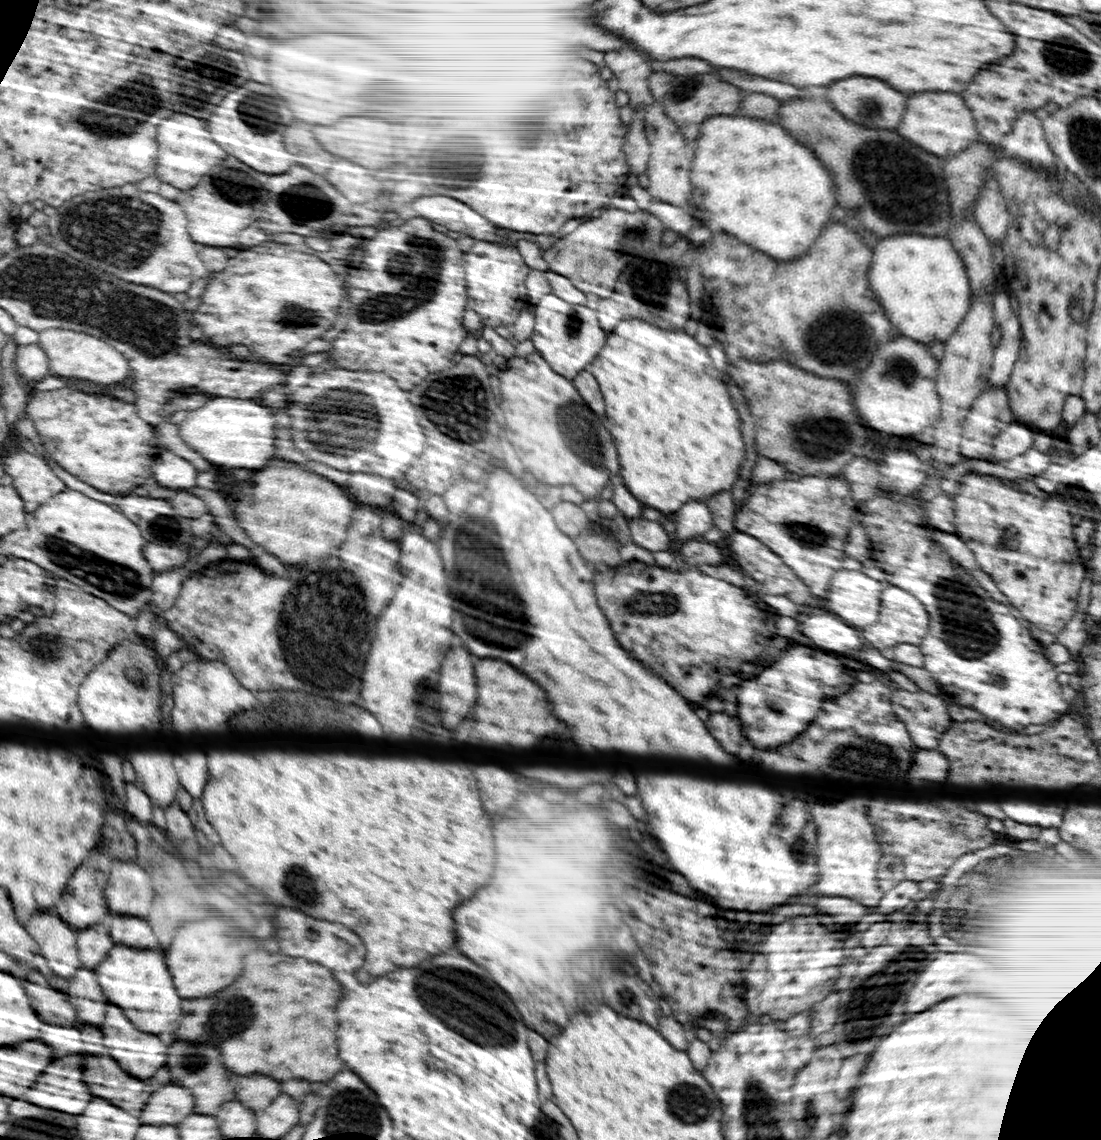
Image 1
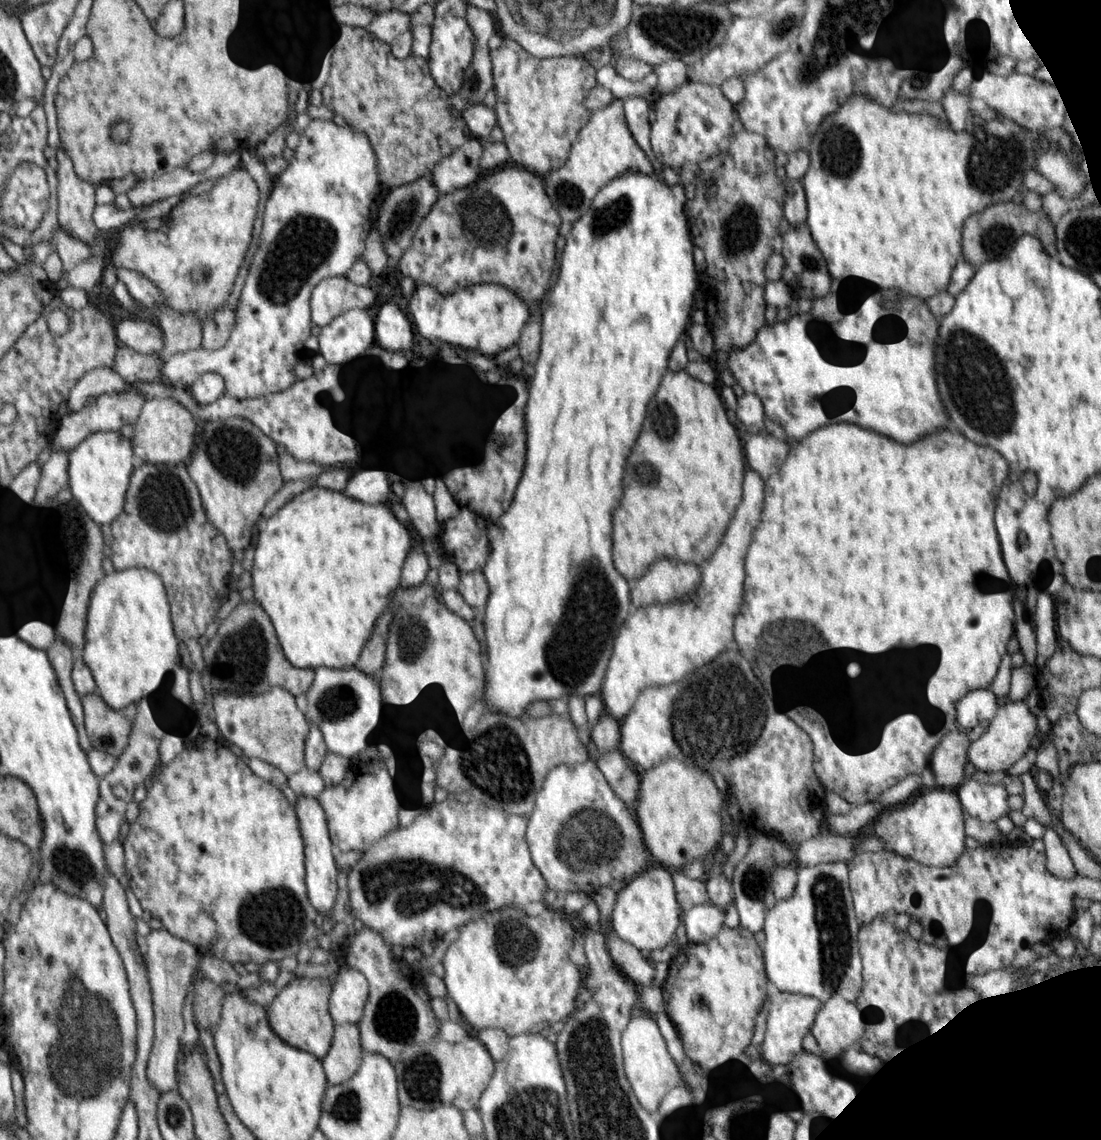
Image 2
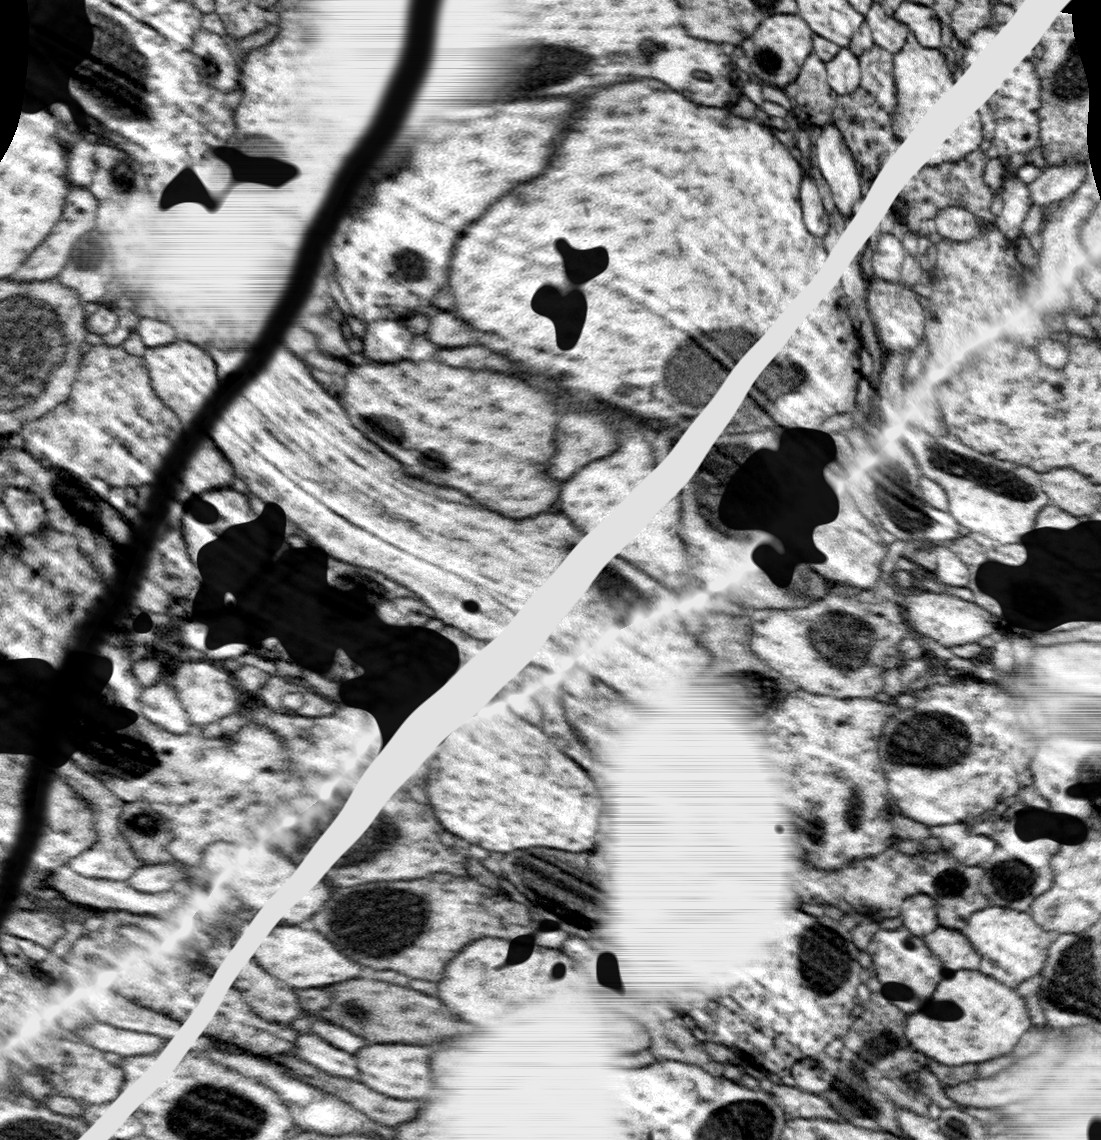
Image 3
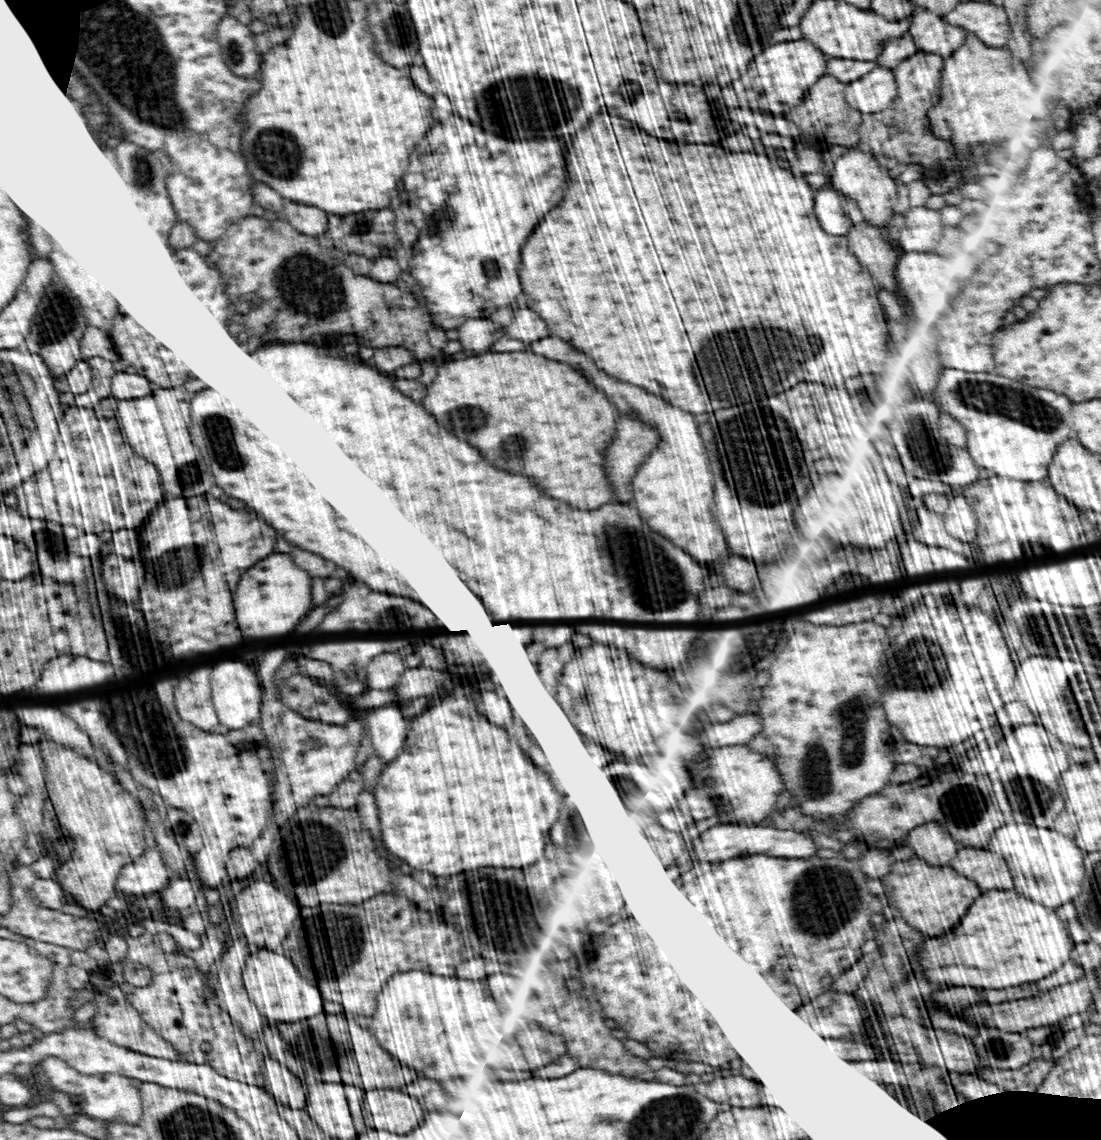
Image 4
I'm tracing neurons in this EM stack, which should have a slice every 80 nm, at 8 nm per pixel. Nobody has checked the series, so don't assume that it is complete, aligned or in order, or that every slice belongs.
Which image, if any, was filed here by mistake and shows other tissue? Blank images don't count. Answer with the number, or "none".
none

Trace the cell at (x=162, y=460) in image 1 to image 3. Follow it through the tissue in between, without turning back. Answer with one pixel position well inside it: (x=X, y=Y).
(x=953, y=573)

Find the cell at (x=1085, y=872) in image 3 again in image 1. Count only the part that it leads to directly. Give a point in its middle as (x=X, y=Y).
(x=186, y=151)

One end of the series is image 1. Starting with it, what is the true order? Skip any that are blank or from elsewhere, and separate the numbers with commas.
1, 2, 4, 3

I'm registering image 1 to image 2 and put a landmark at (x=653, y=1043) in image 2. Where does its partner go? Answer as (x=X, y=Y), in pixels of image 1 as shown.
(x=99, y=373)

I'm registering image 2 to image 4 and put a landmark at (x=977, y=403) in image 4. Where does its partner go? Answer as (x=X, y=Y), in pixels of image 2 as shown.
(x=822, y=904)

